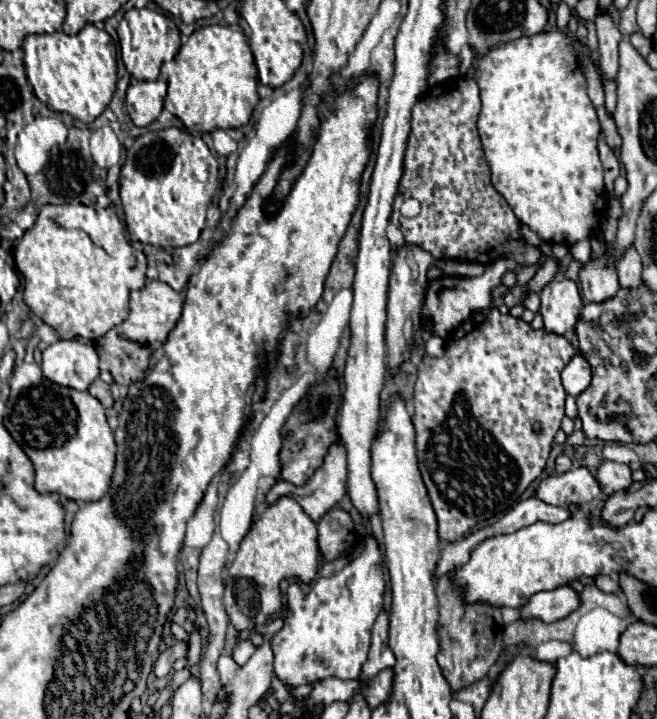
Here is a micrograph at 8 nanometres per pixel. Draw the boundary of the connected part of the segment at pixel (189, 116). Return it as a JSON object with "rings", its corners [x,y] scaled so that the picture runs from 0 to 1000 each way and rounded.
{"rings":[[[312,36],[297,42],[288,56],[275,64],[272,75],[263,81],[260,92],[256,88],[248,97],[245,93],[244,108],[254,113],[254,136],[251,136],[251,150],[266,159],[285,178],[288,184],[324,184],[330,178],[349,181],[349,178],[367,178],[379,170],[385,161],[385,153],[394,142],[391,131],[391,100],[388,100],[388,86],[382,78],[382,67],[376,61],[376,50],[367,42],[352,42],[349,36]]]}

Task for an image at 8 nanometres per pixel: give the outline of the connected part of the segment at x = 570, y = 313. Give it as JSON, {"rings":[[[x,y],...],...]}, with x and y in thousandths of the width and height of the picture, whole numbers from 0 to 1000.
{"rings":[[[854,387],[836,392],[823,406],[823,439],[833,462],[860,465],[875,456],[887,417],[872,389]]]}

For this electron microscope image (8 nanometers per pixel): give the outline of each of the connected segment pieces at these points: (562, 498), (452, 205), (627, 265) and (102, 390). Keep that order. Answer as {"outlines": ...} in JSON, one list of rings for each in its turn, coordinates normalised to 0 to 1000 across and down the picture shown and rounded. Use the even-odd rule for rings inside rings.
{"outlines":[[[[884,648],[884,651],[869,651],[860,659],[826,665],[814,682],[814,693],[842,704],[857,704],[869,698],[893,701],[912,684],[915,679],[909,668],[900,662],[900,656],[890,648]]],[[[711,106],[656,120],[647,136],[632,145],[595,309],[613,323],[619,339],[644,345],[665,362],[726,364],[741,370],[753,362],[775,359],[793,373],[814,370],[823,359],[820,342],[799,337],[793,309],[747,256],[747,239],[726,186],[729,153],[726,114]],[[619,275],[641,281],[641,298],[635,303],[613,303],[607,298],[607,287]]],[[[967,342],[954,345],[954,350],[948,350],[948,362],[942,362],[939,370],[939,381],[942,381],[942,395],[948,401],[963,401],[973,398],[976,389],[976,362],[973,353],[967,350]]],[[[148,526],[139,537],[135,537],[135,548],[145,551],[160,567],[169,567],[172,565],[172,554],[169,554],[169,542],[166,542],[166,534],[157,531],[154,526]]]]}

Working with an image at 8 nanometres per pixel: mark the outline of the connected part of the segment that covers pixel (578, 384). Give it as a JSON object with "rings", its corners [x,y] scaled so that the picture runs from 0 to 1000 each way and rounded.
{"rings":[[[875,492],[866,501],[866,506],[857,512],[854,529],[857,529],[857,537],[860,537],[863,548],[881,551],[900,534],[900,509],[896,509],[896,503],[884,492]]]}

